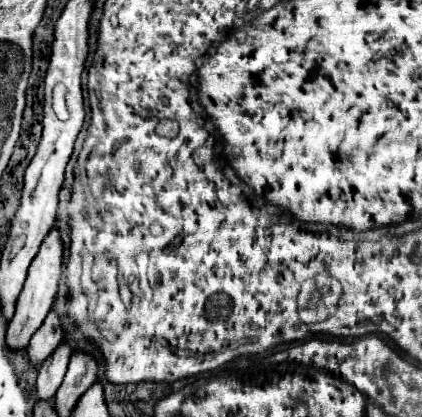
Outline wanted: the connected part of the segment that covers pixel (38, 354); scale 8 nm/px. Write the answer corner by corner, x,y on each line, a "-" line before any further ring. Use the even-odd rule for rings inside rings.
51,311
47,315
47,321
43,327
37,329
37,333
31,337
31,343
27,347
27,355
29,355
29,361
31,365
37,365
41,367
45,357
51,355
59,343
61,343
61,337
63,337
63,331
59,327
59,319
57,319
57,313

